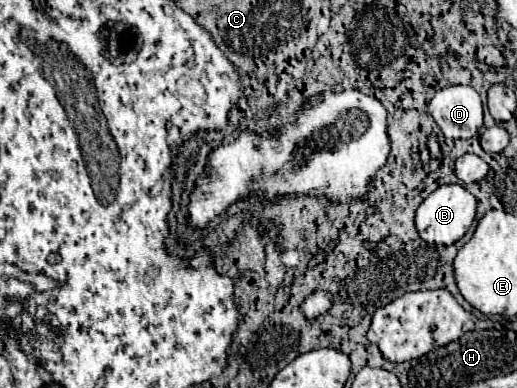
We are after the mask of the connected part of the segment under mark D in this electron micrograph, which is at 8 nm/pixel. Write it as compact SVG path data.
M470 85L440 89L432 97L428 111L446 137L470 139L482 127L482 101Z

